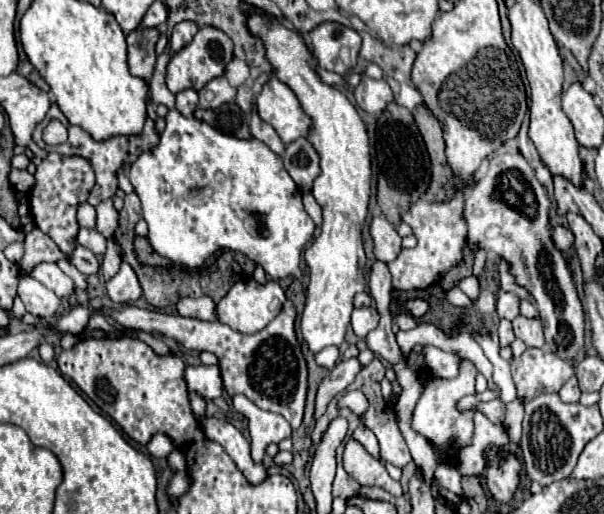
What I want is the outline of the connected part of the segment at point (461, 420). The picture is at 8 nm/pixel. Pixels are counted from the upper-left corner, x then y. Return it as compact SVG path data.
M463 360L461 364L461 372L457 378L453 380L441 380L441 378L427 378L425 380L425 390L417 402L417 408L413 412L413 430L417 430L421 436L425 436L431 444L445 444L449 438L457 438L457 442L451 446L449 450L449 456L455 456L457 450L465 444L469 444L471 440L471 434L473 434L473 412L457 412L455 408L455 402L461 398L461 396L467 396L467 394L475 394L475 366L467 360Z

